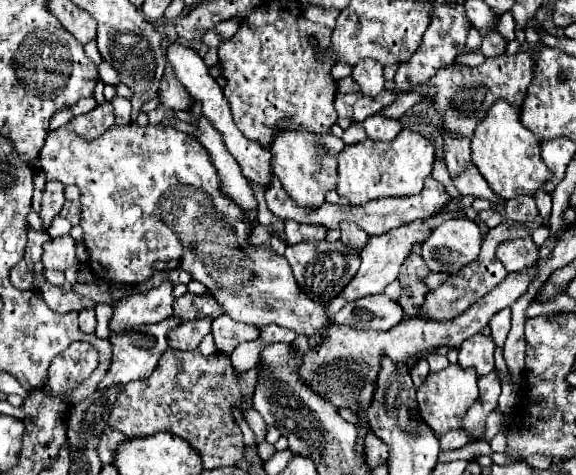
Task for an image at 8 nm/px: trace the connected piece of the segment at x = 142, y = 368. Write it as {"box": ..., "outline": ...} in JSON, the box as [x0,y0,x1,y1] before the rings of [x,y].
{"box":[98,317,178,389],"outline":[[[174,317],[156,323],[156,325],[144,325],[140,329],[130,329],[126,333],[110,333],[108,341],[112,341],[112,365],[108,369],[108,373],[104,375],[104,381],[100,381],[98,389],[108,389],[112,385],[118,383],[130,383],[136,379],[146,379],[150,377],[150,373],[156,369],[160,355],[168,349],[168,341],[166,341],[166,333],[176,327],[178,321],[174,321]]]}

